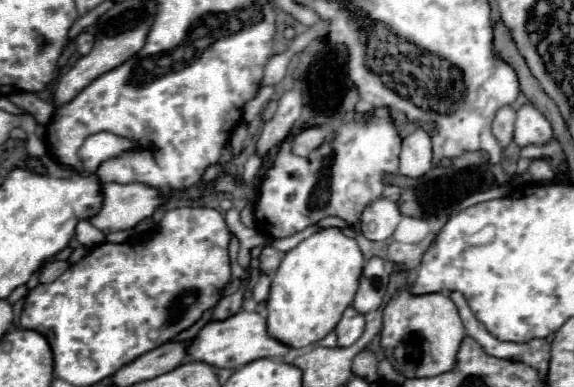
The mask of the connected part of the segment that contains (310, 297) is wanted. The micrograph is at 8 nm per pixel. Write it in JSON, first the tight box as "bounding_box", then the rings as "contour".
{"bounding_box":[268,228,364,348],"contour":[[[324,228],[288,250],[272,276],[268,304],[270,336],[290,342],[294,348],[310,346],[336,328],[342,312],[352,304],[358,280],[364,268],[364,256],[358,242],[340,228]]]}

